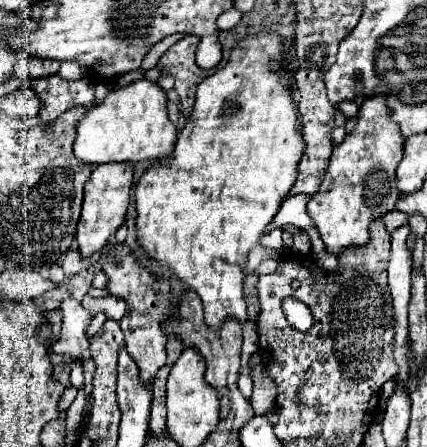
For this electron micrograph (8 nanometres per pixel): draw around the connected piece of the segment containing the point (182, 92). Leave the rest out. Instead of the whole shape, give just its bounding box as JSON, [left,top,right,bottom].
[157,35,213,117]

